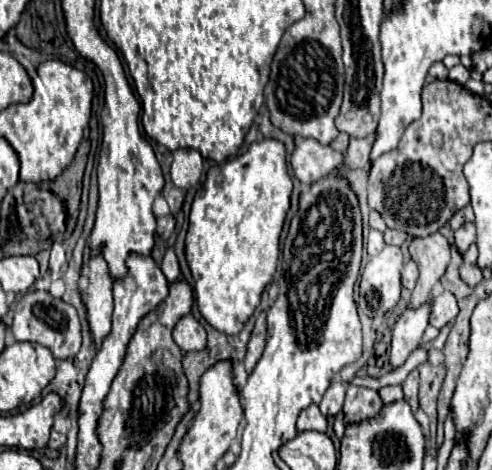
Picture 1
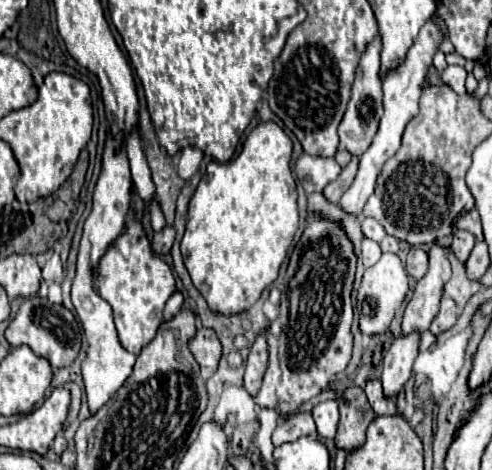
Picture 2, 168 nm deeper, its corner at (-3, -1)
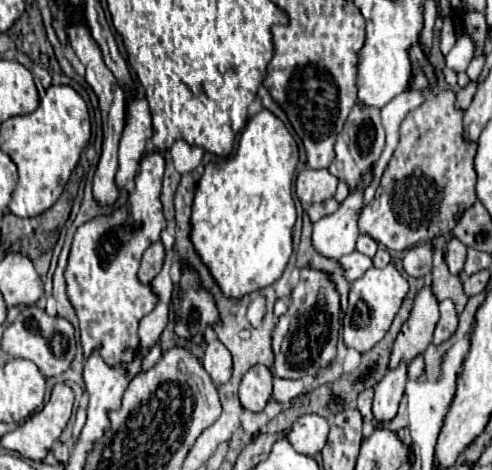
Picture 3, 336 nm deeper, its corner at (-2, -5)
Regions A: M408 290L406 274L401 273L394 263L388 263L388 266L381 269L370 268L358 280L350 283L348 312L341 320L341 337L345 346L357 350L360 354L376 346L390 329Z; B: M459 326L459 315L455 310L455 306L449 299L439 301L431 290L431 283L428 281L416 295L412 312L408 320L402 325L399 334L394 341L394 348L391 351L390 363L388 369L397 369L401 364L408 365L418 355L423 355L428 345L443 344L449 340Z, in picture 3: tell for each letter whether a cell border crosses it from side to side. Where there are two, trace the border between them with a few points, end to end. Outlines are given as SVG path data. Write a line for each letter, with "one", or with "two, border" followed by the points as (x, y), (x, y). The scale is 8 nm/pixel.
A: one
B: two, border (439, 301), (439, 317), (432, 333), (433, 342)

